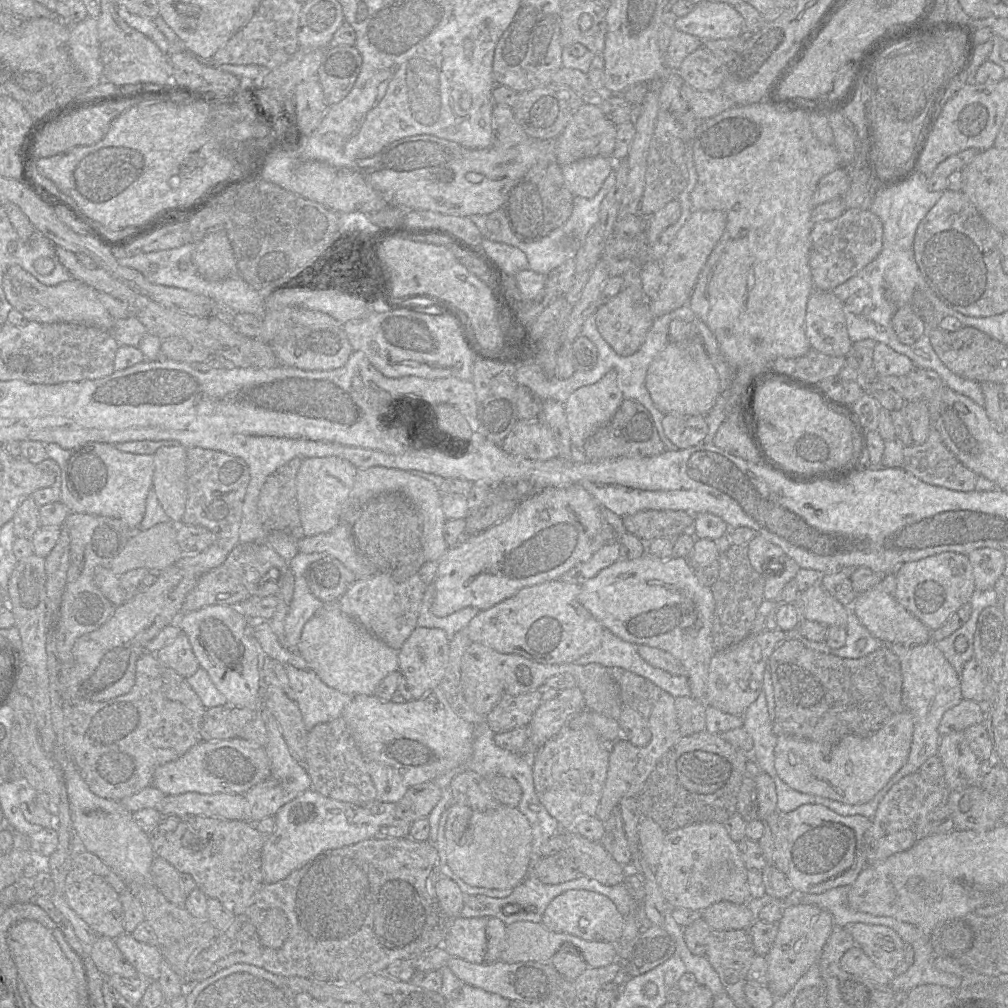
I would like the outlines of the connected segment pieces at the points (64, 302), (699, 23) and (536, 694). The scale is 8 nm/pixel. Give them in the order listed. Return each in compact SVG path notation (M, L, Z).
M18 265L7 269L3 275L3 291L7 301L28 321L39 323L77 323L109 331L115 320L98 298L98 291L70 279L56 286L46 286Z
M705 1L683 17L677 17L675 28L702 41L729 39L743 33L744 18L730 4Z
M534 690L517 696L506 694L485 716L485 722L494 733L528 727L541 699L542 690Z

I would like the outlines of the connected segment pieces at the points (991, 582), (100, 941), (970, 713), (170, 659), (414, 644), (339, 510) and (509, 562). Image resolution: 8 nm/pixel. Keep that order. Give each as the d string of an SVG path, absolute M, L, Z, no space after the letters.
M978 548L971 551L968 559L973 568L975 587L984 591L994 588L1004 574L1007 556L994 548Z
M99 936L96 942L88 947L88 952L95 966L104 977L115 974L124 978L138 976L135 968L118 949L115 939Z
M963 698L958 705L944 713L939 732L942 736L954 732L964 732L967 728L983 722L983 705Z
M184 633L178 635L155 655L162 664L173 669L184 678L189 678L200 668L189 638Z
M417 626L398 651L398 670L406 678L412 699L420 699L440 685L449 655L449 639L440 628Z
M326 456L303 459L296 476L297 501L307 537L331 531L339 523L358 469L344 458Z
M581 485L547 487L520 502L505 520L478 534L468 535L447 549L437 564L431 612L444 617L465 607L486 610L524 587L559 579L576 565L589 560L605 543L601 506Z

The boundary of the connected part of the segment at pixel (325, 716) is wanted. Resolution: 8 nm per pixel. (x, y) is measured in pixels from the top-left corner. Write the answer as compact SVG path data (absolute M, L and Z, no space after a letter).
M285 665L293 697L301 711L305 728L330 722L341 716L344 707L355 695L348 695L327 686L312 670Z

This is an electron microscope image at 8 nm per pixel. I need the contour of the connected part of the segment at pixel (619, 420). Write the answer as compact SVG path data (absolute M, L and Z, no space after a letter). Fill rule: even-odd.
M624 399L608 423L596 430L582 448L587 461L599 462L620 457L651 457L665 451L653 419L639 402Z

